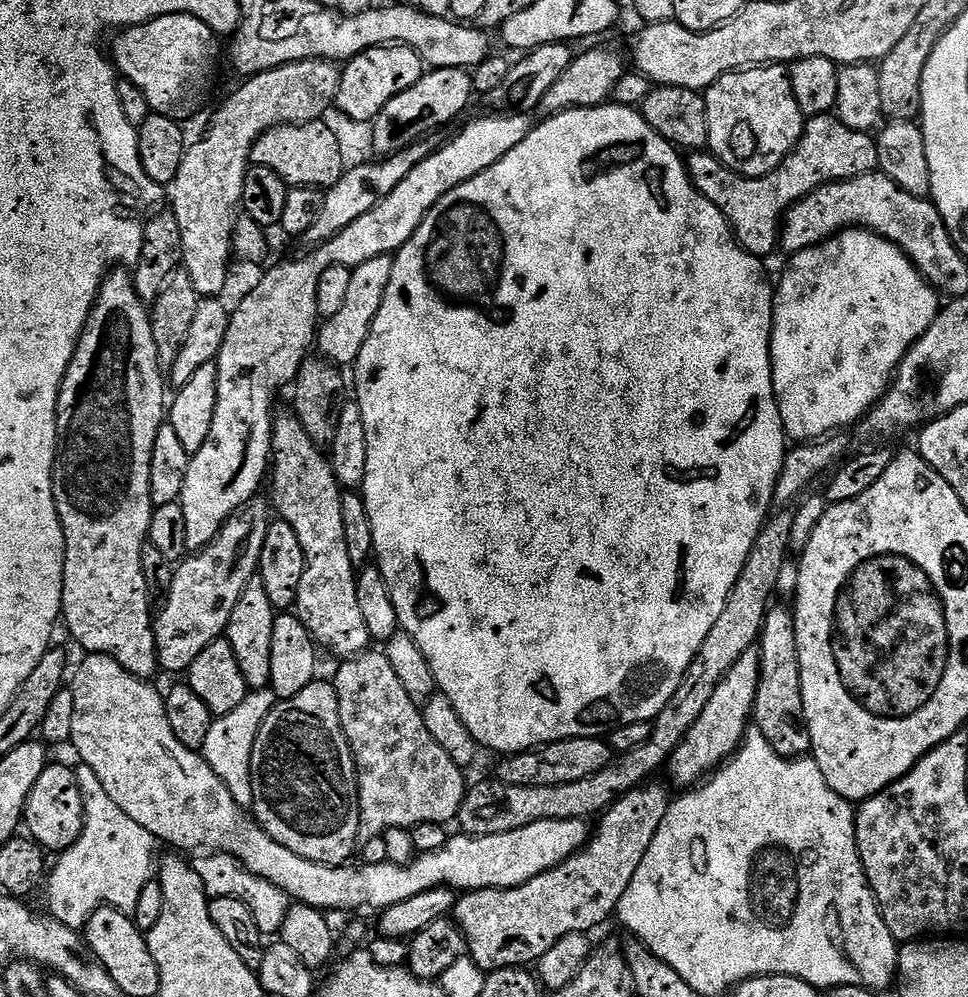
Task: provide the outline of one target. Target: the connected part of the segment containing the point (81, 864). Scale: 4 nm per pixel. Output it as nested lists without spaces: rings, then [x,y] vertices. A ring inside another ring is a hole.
[[[80,764],[76,777],[82,790],[82,806],[84,807],[82,834],[78,838],[78,842],[74,842],[74,846],[59,853],[57,860],[60,861],[53,868],[51,865],[46,888],[48,884],[47,911],[50,915],[58,922],[62,922],[62,926],[80,930],[97,908],[107,906],[117,908],[120,912],[132,913],[134,906],[138,906],[138,898],[141,896],[142,890],[154,879],[152,855],[155,854],[157,845],[154,843],[154,837],[146,829],[138,826],[138,822],[134,822],[134,818],[130,818],[130,814],[125,814],[110,799],[110,794],[106,794],[106,789],[103,788],[102,782],[96,780],[94,770],[90,770],[90,766]]]

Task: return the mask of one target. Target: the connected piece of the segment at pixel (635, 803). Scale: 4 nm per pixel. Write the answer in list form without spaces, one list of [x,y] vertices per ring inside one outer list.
[[[645,783],[621,796],[599,817],[600,829],[597,832],[595,829],[588,843],[566,862],[538,874],[538,878],[530,878],[530,882],[525,884],[513,888],[468,890],[457,899],[454,919],[468,943],[468,956],[481,972],[487,974],[503,968],[535,965],[542,954],[558,942],[558,938],[566,938],[566,934],[575,932],[591,933],[592,928],[606,923],[611,916],[613,919],[622,894],[626,894],[626,886],[630,886],[638,866],[642,866],[642,858],[646,858],[646,850],[650,850],[650,842],[654,842],[654,834],[658,834],[658,826],[662,826],[662,818],[666,818],[670,795],[656,783]]]

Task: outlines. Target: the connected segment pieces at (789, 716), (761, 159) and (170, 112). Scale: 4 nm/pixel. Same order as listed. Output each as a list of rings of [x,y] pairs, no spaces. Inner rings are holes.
[[[788,606],[776,607],[769,607],[758,641],[760,681],[758,682],[758,694],[754,698],[752,707],[754,724],[766,738],[766,742],[770,742],[774,754],[787,760],[799,760],[811,753],[812,743],[802,706],[798,642],[794,634],[793,609]]]
[[[765,64],[763,66],[749,66],[740,69],[739,72],[727,72],[722,78],[718,78],[703,93],[706,102],[706,114],[710,122],[710,134],[708,135],[708,148],[712,155],[720,159],[720,163],[728,168],[733,168],[740,176],[765,176],[775,170],[783,160],[796,149],[797,142],[802,138],[806,117],[802,114],[802,110],[798,110],[798,98],[794,98],[794,90],[790,86],[790,78],[788,77],[788,68],[782,64]]]
[[[170,14],[125,28],[117,36],[110,44],[110,59],[123,79],[134,82],[146,94],[155,115],[187,122],[207,102],[221,44],[210,26],[190,14]]]

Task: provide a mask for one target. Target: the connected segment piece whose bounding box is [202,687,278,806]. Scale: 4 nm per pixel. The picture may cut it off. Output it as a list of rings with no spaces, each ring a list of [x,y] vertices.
[[[271,687],[257,688],[249,691],[248,697],[239,706],[230,710],[230,714],[217,716],[210,726],[210,734],[206,734],[206,742],[202,749],[204,760],[222,778],[222,782],[230,790],[234,802],[242,806],[251,805],[254,798],[252,789],[252,751],[258,730],[262,722],[274,710],[278,703]]]

